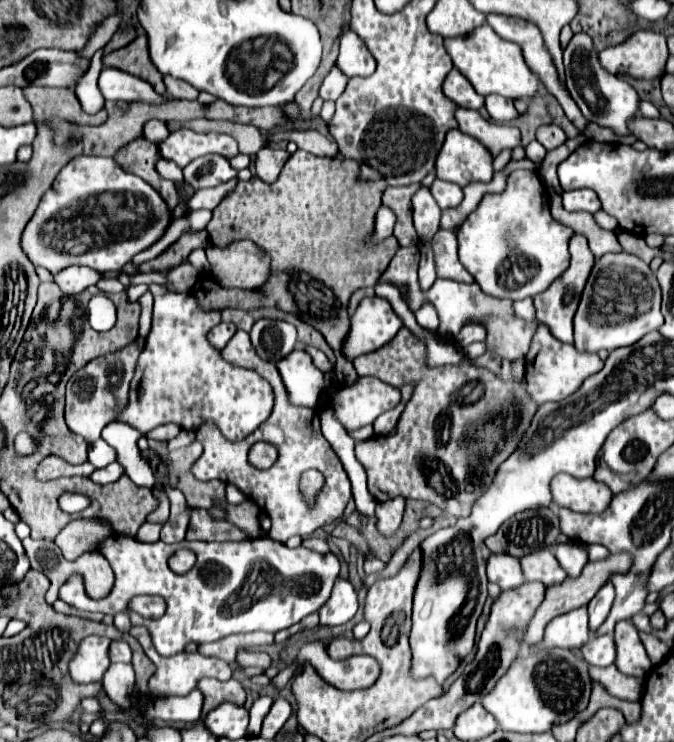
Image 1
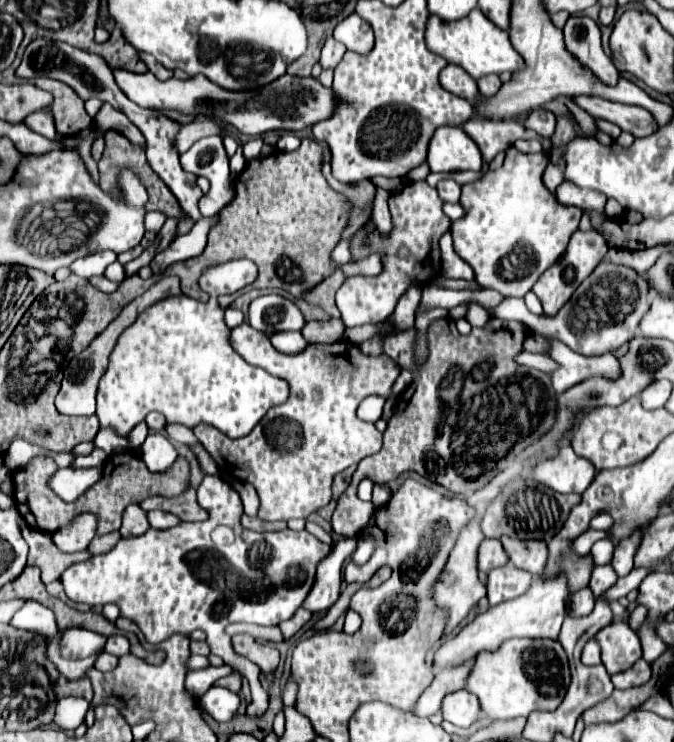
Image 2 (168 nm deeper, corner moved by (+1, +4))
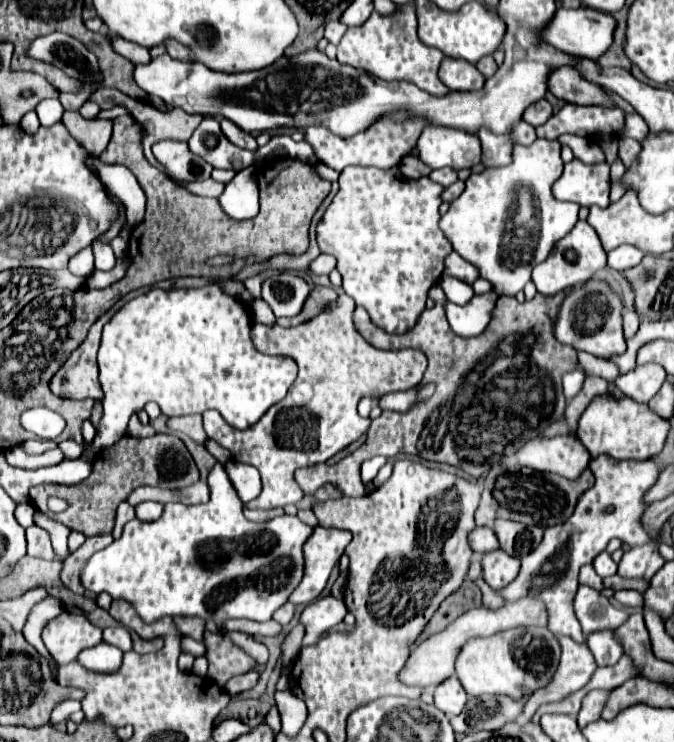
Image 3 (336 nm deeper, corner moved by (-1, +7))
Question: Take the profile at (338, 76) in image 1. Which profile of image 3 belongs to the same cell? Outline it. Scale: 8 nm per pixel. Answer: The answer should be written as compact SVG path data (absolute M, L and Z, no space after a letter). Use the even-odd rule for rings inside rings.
M330 21L330 23L326 25L326 31L324 31L324 37L326 37L326 39L328 39L330 43L338 45L338 43L342 41L344 33L346 33L346 29L344 29L344 25L340 25L340 21Z

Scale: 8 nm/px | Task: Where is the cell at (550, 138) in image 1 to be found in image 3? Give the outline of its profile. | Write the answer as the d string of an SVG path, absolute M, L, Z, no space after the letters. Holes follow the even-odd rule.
M542 99L542 101L538 101L538 103L532 103L526 111L524 111L524 121L526 123L530 123L532 127L540 127L540 125L544 125L548 119L552 117L552 105L546 101L546 99Z

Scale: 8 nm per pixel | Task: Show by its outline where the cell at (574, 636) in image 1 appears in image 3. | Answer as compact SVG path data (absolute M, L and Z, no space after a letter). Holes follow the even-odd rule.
M586 565L586 567L580 569L580 583L582 585L592 585L592 587L604 587L602 579L596 575L592 565Z

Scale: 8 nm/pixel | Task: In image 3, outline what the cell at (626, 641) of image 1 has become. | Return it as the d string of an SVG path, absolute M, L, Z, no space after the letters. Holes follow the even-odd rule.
M606 629L606 631L590 633L588 639L586 639L586 645L592 649L592 655L596 657L598 667L616 665L618 659L624 655L622 643L618 641L614 629Z

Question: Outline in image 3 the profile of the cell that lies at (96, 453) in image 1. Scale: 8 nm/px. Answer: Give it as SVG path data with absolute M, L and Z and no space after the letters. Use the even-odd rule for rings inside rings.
M62 441L60 449L66 457L82 457L82 453L84 453L84 445L76 443L76 441Z

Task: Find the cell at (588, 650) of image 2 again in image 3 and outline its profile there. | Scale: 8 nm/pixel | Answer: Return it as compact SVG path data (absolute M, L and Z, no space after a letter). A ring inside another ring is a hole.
M560 637L558 641L562 645L562 657L560 657L556 677L552 679L552 685L548 685L548 689L540 689L532 693L532 697L526 701L522 711L524 719L532 719L532 715L540 705L562 701L570 693L582 689L592 679L598 667L586 643L576 643L576 641L572 643L570 637Z

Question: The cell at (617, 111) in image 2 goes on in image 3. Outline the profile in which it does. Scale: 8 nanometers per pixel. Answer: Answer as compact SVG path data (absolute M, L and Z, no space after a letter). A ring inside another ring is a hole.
M556 69L556 73L552 73L552 77L548 79L550 83L550 93L554 93L554 97L566 101L566 103L574 103L574 105L600 105L600 107L616 107L614 99L610 95L606 95L604 89L600 89L598 85L592 85L588 81L584 81L584 77L580 77L580 73L576 73L576 69Z

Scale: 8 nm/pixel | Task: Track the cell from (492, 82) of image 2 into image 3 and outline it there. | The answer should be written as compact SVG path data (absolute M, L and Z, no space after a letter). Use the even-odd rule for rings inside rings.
M492 57L480 59L480 63L476 63L476 67L478 67L478 71L480 71L486 79L490 79L490 77L498 71L498 65L496 65L496 61L494 61Z

